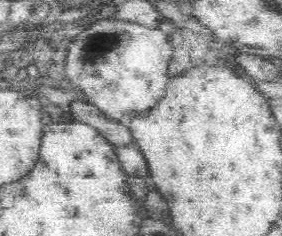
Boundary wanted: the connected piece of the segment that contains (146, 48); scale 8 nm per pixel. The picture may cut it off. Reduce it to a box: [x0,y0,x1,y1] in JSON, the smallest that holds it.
[61,21,171,120]

